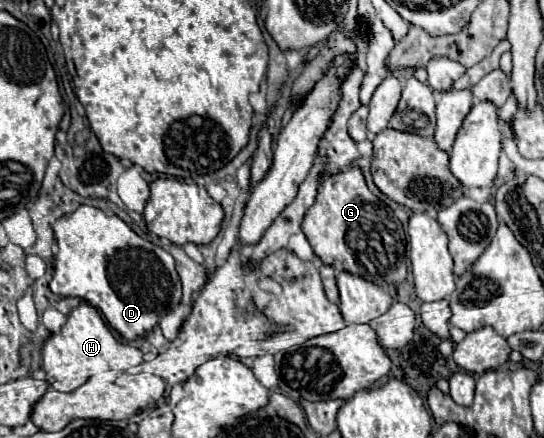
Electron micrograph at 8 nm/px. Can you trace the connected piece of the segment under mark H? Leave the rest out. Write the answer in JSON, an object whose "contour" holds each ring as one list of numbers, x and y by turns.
{"contour":[[81,302,73,308,67,316,65,326,59,334,53,334,45,340,43,350,43,370,47,374,47,382,59,392,71,392,85,384,93,374,103,370,125,370,143,362,143,352,135,346,119,342,107,324,103,322,101,314,87,302]]}

